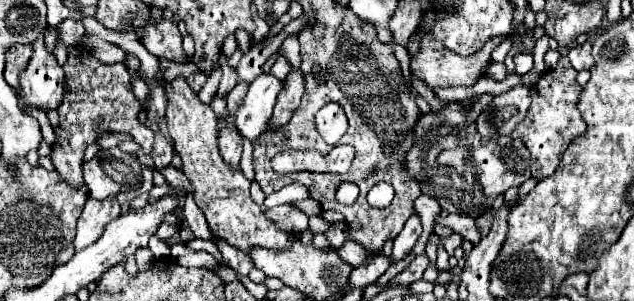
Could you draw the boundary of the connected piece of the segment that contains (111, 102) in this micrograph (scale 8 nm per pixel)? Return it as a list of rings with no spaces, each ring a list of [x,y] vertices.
[[[69,47],[69,57],[67,63],[63,65],[65,69],[65,97],[61,105],[57,107],[59,113],[59,125],[55,127],[55,143],[51,147],[51,161],[59,175],[71,183],[71,187],[81,187],[83,185],[83,161],[81,153],[85,151],[87,145],[95,143],[95,139],[103,133],[117,131],[117,133],[129,133],[135,143],[141,145],[145,153],[151,151],[151,129],[143,127],[135,117],[141,111],[139,101],[135,99],[131,91],[131,79],[129,71],[123,63],[113,63],[105,65],[97,61],[87,49],[79,47]]]

